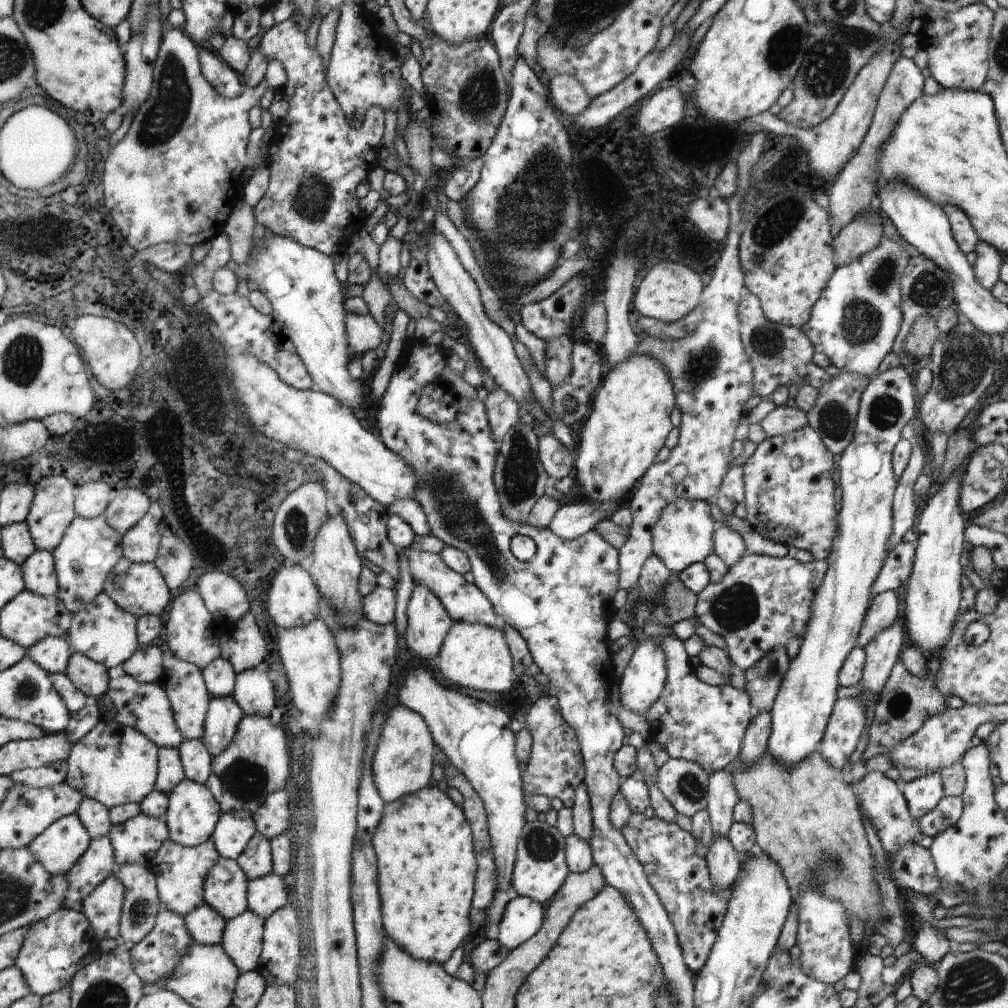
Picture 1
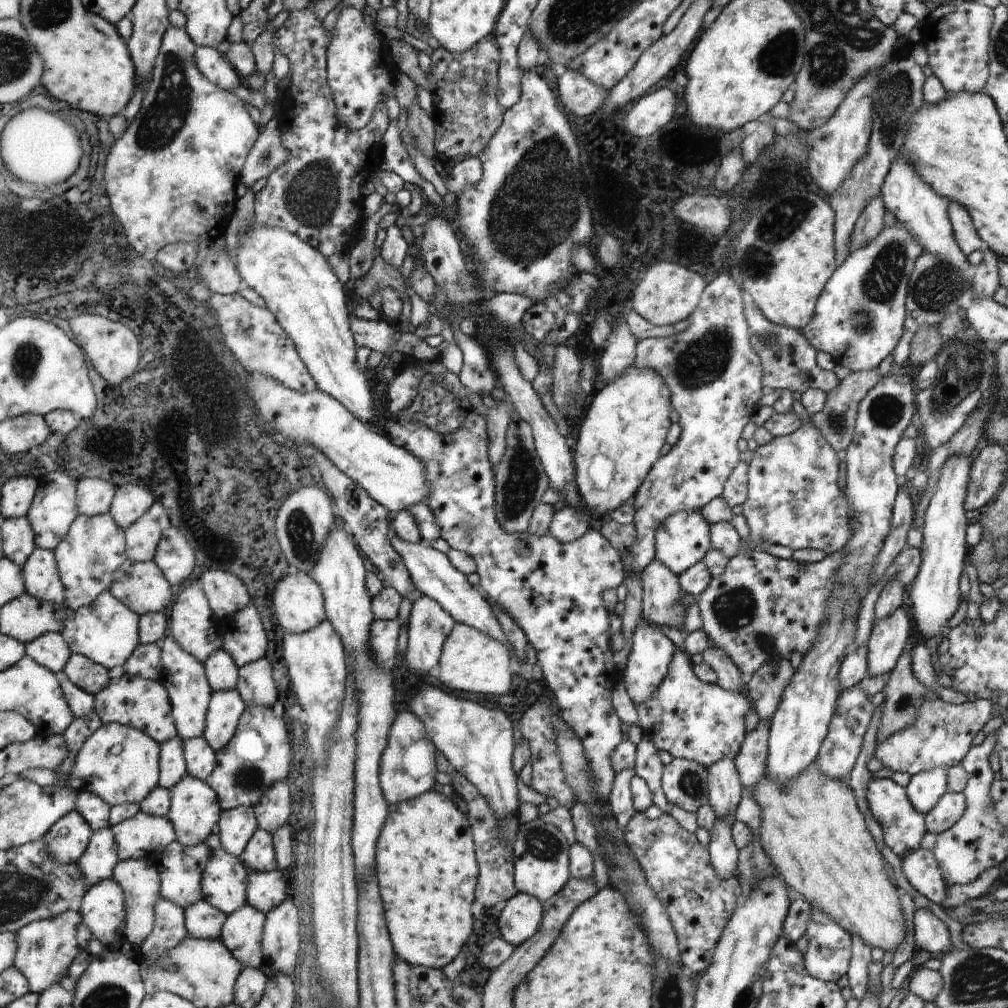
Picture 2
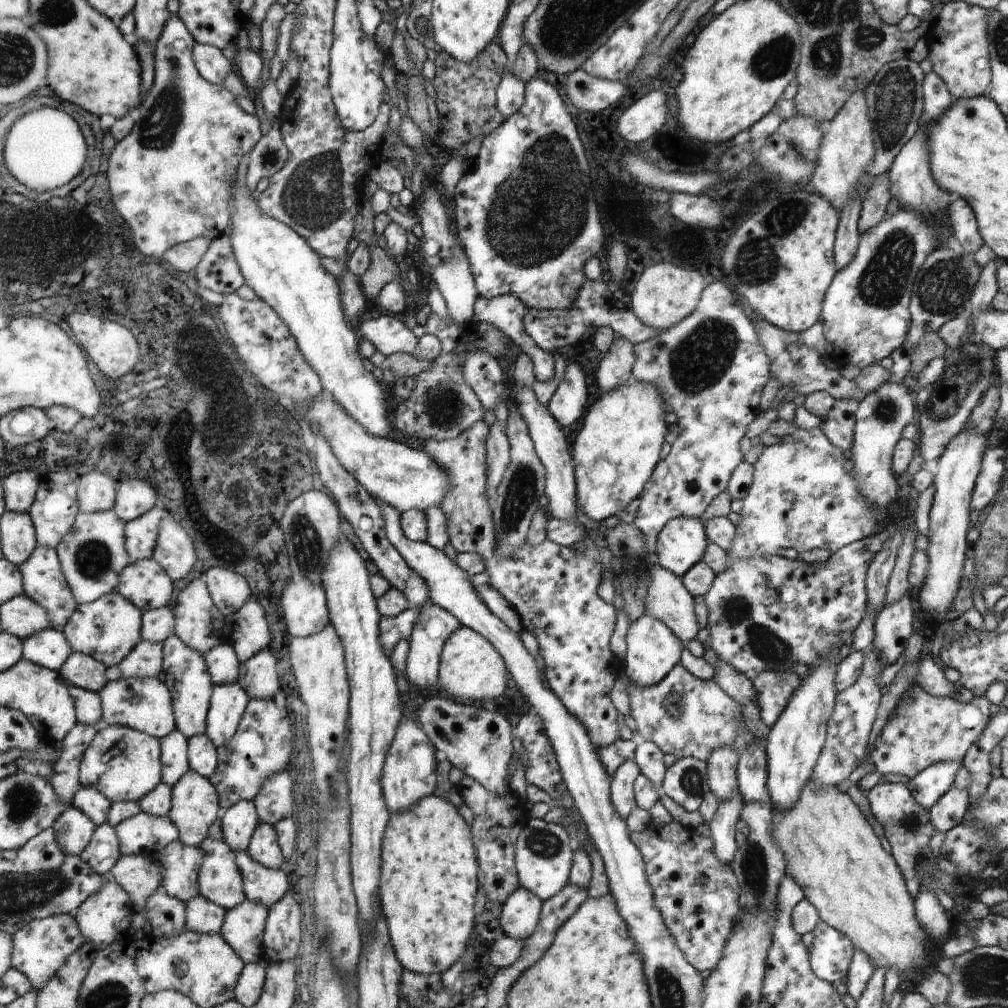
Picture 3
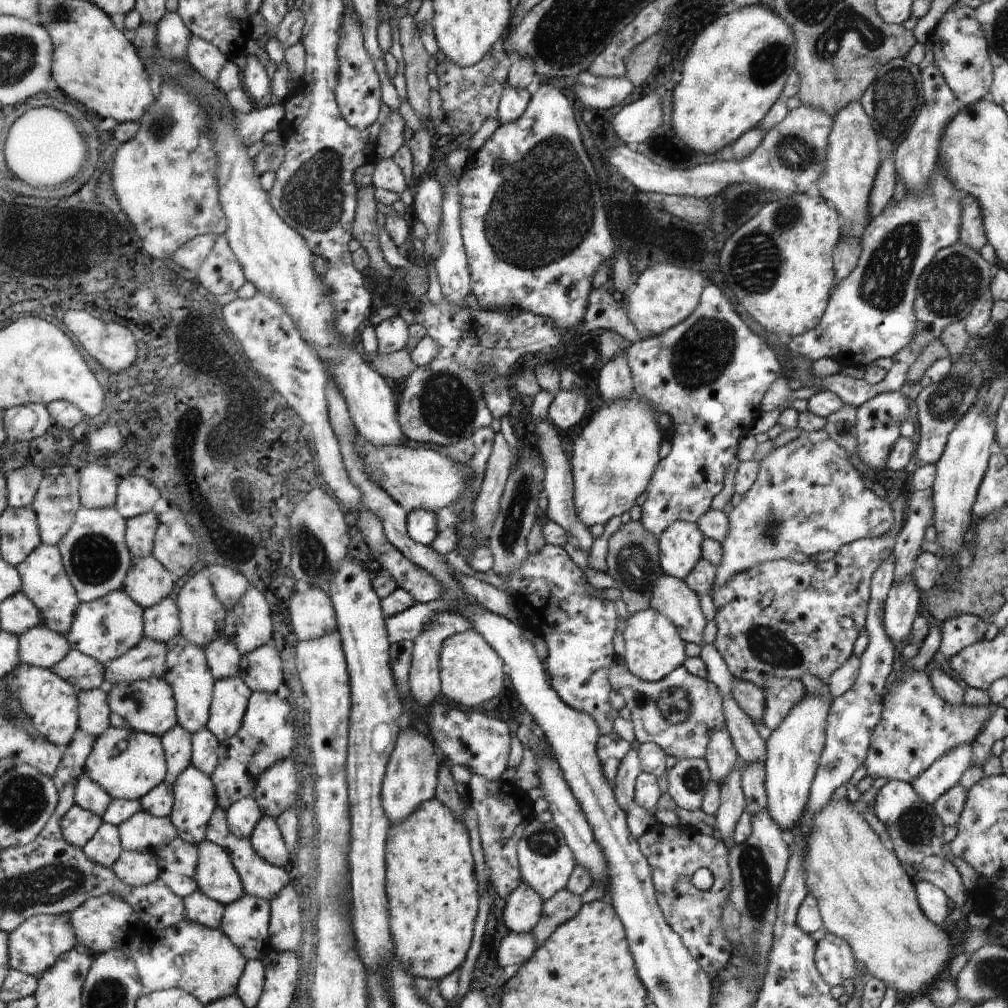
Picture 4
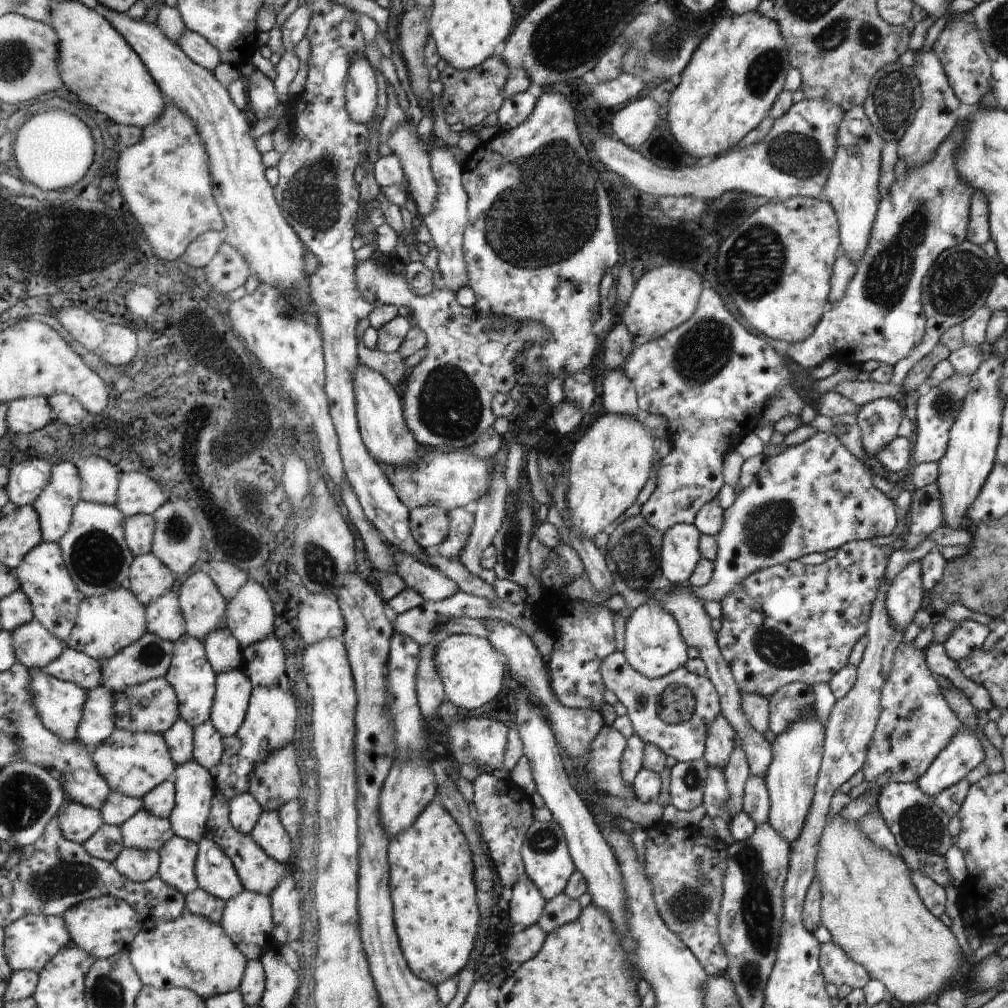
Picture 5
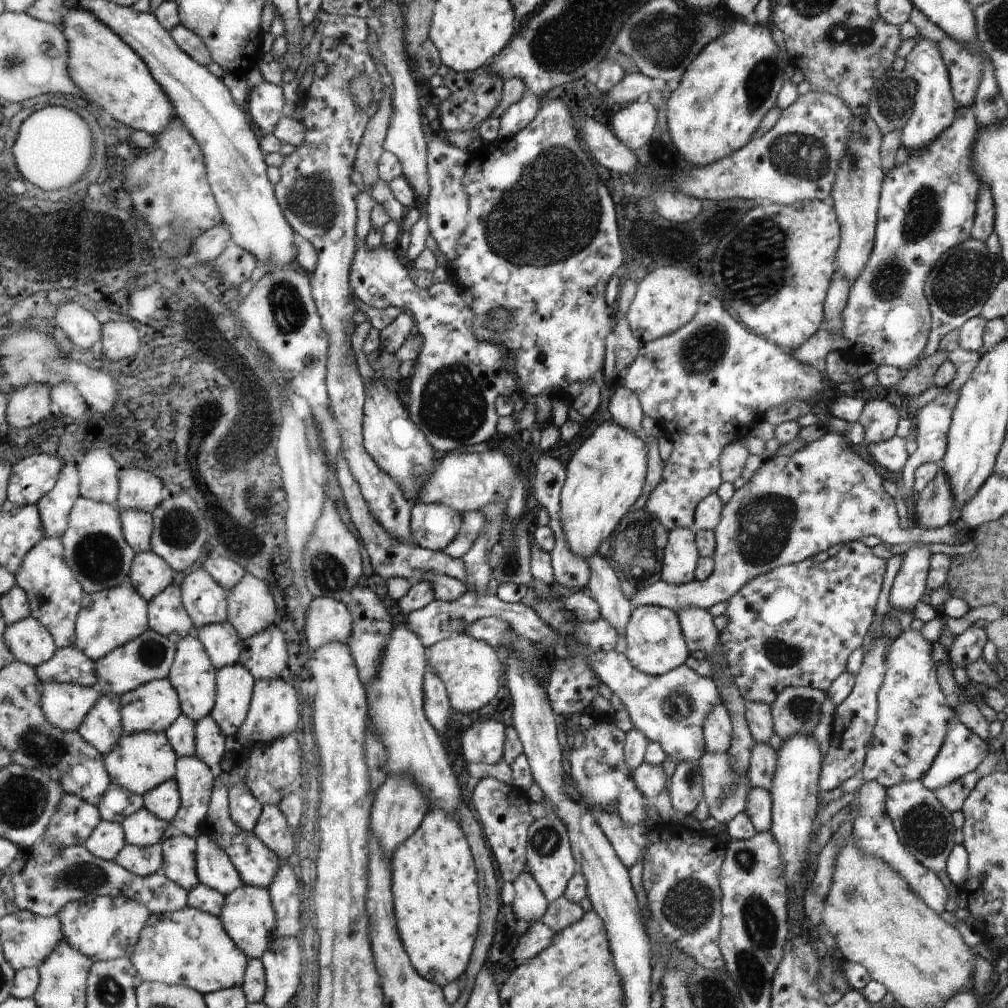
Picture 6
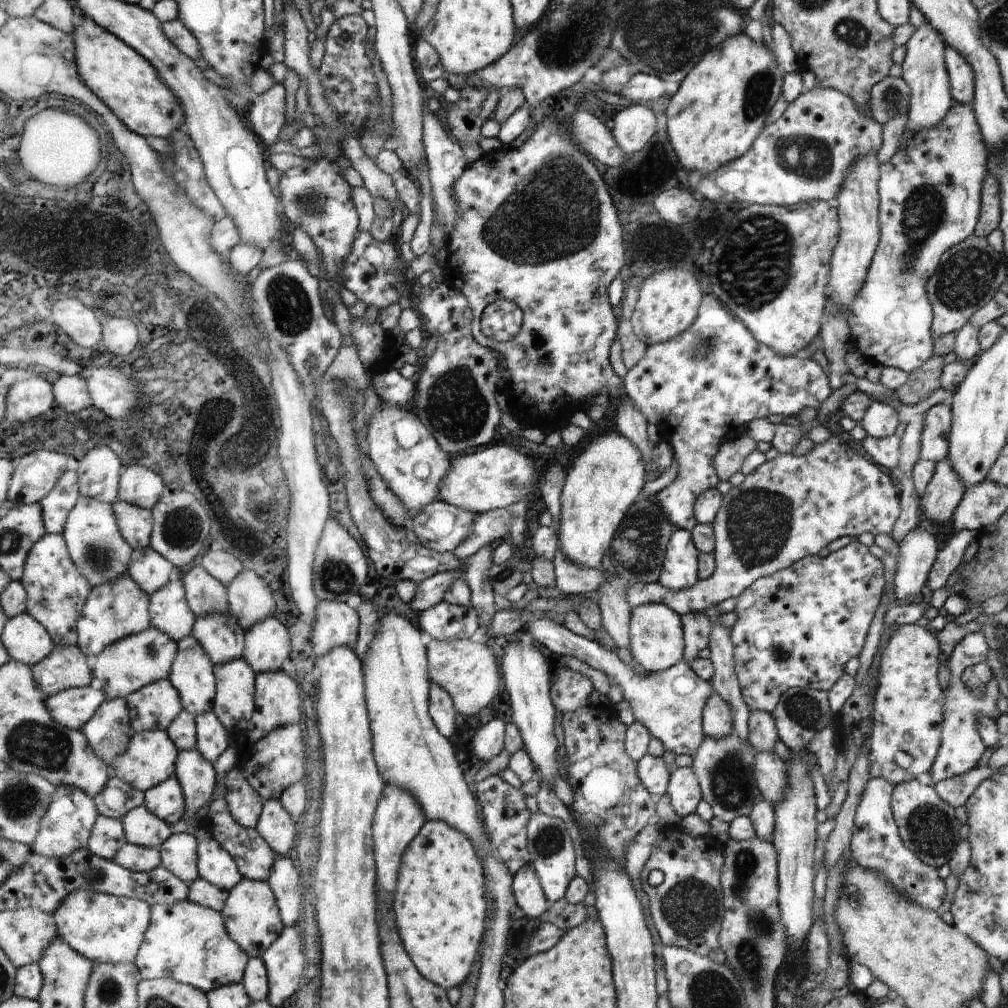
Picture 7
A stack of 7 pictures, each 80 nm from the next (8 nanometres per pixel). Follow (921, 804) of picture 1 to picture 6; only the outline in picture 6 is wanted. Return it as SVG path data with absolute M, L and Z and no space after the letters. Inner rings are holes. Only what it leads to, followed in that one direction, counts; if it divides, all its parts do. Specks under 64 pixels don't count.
M953 710L942 748L921 778L922 784L934 792L962 778L983 762L988 753L987 747L986 742L963 725Z

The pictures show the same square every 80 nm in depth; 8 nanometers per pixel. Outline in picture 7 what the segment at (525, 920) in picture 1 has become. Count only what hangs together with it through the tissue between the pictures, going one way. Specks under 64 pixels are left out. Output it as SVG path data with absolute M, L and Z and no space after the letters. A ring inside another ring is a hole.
M523 866L514 875L512 888L517 902L516 907L520 907L524 916L531 919L544 918L550 904L534 868Z

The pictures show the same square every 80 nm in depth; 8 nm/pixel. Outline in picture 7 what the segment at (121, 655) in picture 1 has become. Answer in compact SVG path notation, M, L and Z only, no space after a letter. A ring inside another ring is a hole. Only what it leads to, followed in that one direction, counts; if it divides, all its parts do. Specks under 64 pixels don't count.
M127 575L117 578L114 582L104 583L90 589L79 618L76 645L84 654L95 657L102 653L108 645L119 641L121 638L144 632L151 626L148 606L151 606L148 604L148 594Z

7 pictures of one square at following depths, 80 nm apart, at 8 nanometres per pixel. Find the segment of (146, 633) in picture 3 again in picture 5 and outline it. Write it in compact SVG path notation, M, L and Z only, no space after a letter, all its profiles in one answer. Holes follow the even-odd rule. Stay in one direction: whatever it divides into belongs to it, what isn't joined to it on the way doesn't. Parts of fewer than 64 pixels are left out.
M172 591L147 608L148 632L174 643L186 634L186 620L179 599Z

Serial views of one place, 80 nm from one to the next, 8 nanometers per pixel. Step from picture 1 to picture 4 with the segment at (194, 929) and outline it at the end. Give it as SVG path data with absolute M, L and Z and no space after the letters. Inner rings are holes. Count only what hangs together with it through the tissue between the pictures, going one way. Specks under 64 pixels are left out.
M196 890L190 897L183 899L186 904L186 918L202 926L219 929L222 924L226 906L216 899Z

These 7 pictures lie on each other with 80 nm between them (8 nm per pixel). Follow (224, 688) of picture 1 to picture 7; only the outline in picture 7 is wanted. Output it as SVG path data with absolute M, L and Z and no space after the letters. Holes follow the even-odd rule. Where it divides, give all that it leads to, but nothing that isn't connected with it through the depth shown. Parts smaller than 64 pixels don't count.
M229 612L196 617L194 634L214 665L242 658L246 652L246 632Z

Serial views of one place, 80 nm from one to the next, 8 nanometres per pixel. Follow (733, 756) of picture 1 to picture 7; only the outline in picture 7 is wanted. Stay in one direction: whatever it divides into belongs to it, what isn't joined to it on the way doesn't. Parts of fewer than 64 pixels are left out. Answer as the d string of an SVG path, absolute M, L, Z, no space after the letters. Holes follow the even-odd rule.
M444 600L418 613L417 621L430 638L439 641L470 639L480 626L479 611L476 607L451 605ZM532 615L519 635L524 633L533 638L534 644L546 646L556 654L574 656L586 662L588 666L604 672L609 682L615 685L623 698L630 703L634 720L642 723L652 737L661 740L665 750L674 752L676 756L688 754L691 757L698 752L706 737L703 731L703 710L714 694L714 687L711 681L700 678L686 661L682 660L665 671L642 674L634 669L633 663L623 662L615 651L606 650L586 636L574 634L548 617Z

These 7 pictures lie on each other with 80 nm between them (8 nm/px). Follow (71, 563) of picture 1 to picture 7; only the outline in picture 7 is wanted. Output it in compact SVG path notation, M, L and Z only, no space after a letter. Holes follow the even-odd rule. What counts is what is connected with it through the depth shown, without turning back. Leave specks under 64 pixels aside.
M79 497L68 513L64 540L78 572L89 582L91 589L104 583L114 582L128 574L134 548L126 541L119 529L114 506L98 499Z

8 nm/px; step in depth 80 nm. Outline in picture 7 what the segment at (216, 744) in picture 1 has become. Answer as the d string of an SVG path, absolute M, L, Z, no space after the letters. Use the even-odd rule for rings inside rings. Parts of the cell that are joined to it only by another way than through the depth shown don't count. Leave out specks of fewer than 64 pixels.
M240 658L221 665L214 665L216 697L213 708L228 734L245 730L254 712L254 670Z

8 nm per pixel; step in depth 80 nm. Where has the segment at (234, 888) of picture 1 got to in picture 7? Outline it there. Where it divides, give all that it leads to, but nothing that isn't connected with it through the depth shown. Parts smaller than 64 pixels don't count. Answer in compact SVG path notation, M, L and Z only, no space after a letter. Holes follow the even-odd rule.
M204 825L196 827L194 835L198 842L199 878L230 892L243 880L235 859Z

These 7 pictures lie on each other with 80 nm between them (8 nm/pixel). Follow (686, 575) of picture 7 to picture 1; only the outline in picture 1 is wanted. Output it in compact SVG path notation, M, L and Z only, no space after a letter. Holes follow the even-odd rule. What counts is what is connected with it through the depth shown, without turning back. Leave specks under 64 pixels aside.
M679 500L668 505L654 528L654 556L658 556L671 573L680 574L697 563L704 563L714 553L717 523L711 515L709 501Z

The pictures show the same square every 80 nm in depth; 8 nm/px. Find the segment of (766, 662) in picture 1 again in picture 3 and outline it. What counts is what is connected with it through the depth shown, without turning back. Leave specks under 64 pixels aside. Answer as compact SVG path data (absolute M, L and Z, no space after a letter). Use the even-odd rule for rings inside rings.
M767 670L755 676L751 683L760 718L770 727L778 720L792 693L800 686L801 678L795 672Z

